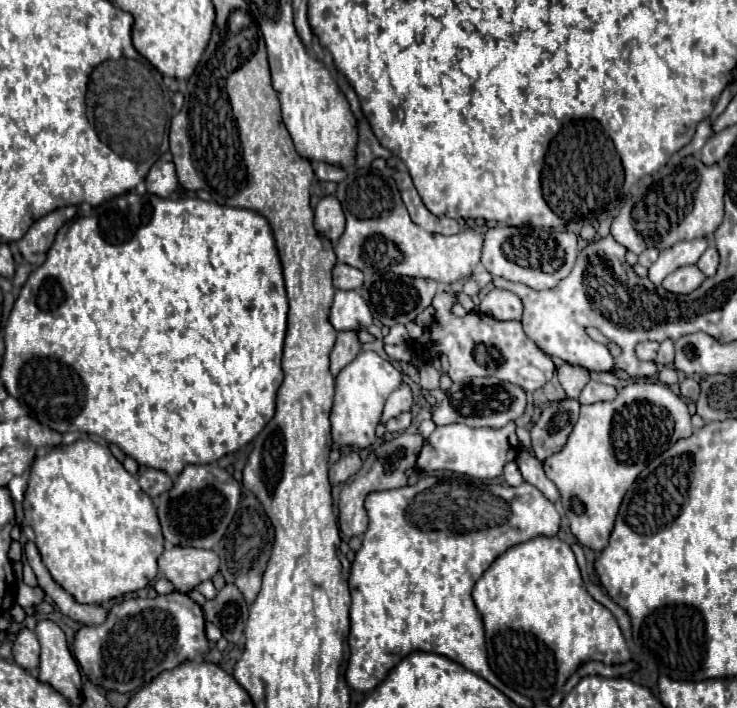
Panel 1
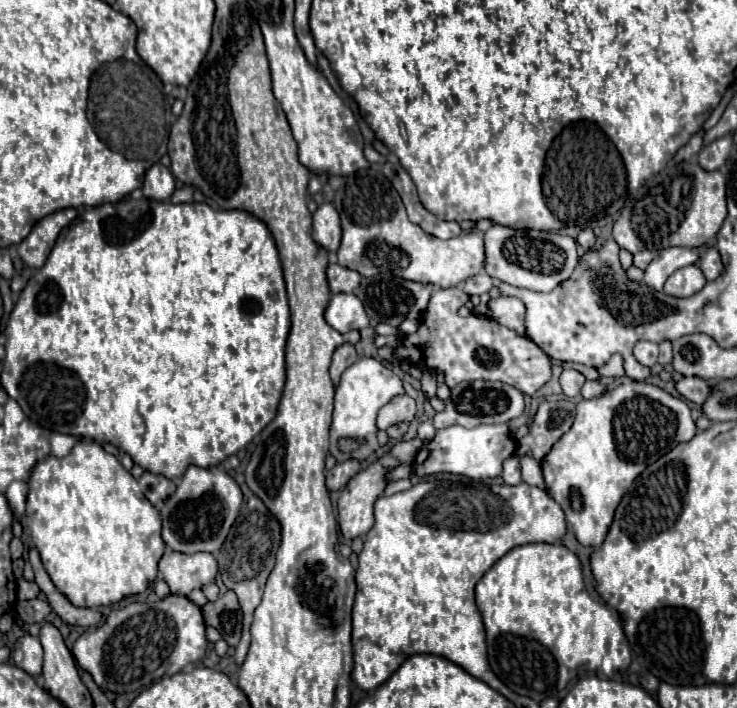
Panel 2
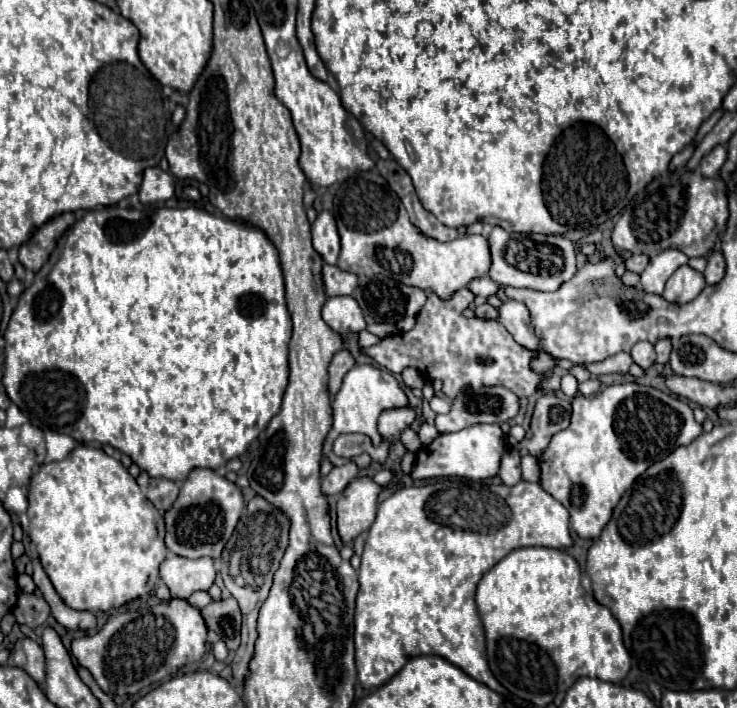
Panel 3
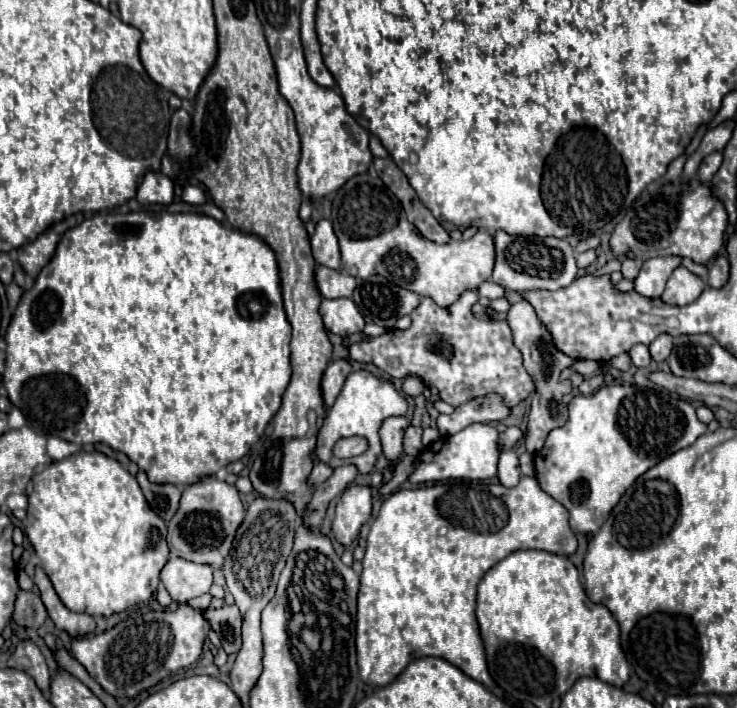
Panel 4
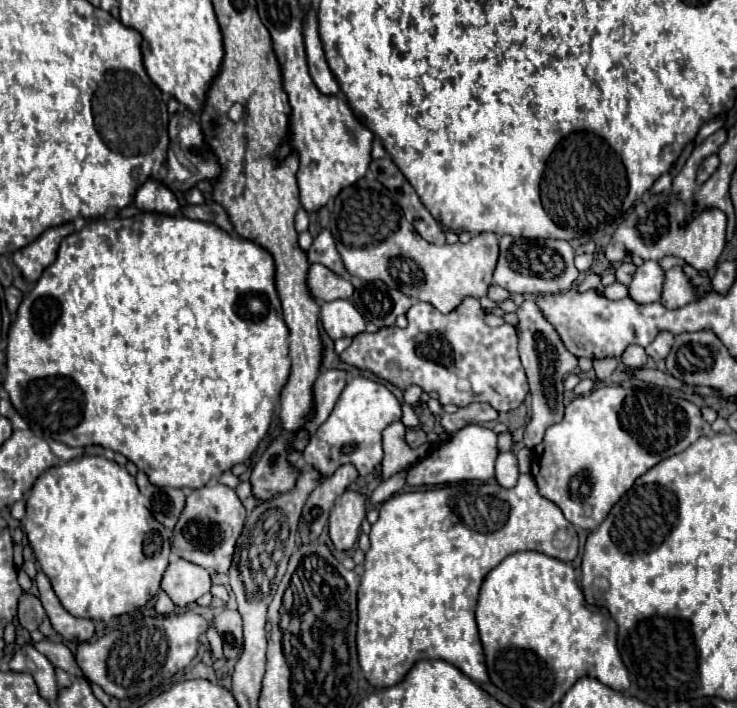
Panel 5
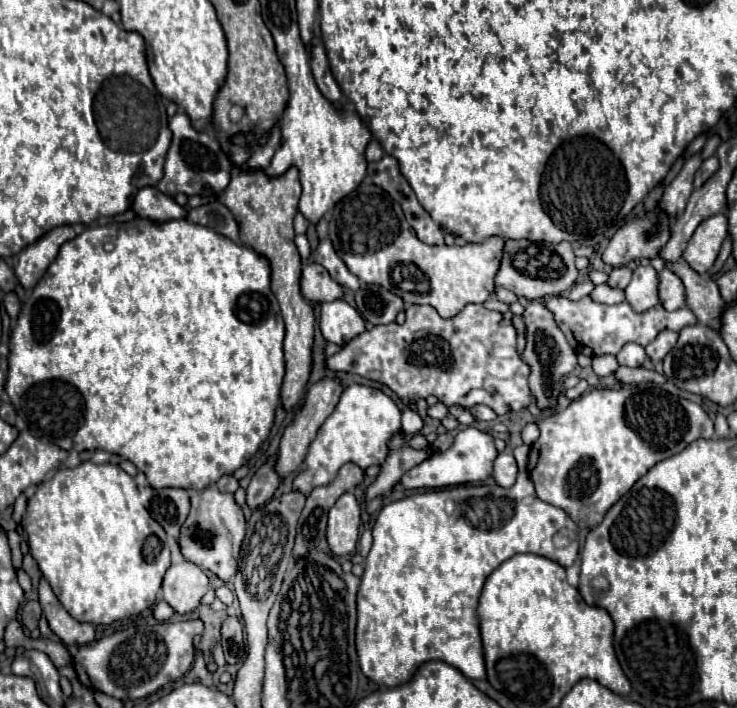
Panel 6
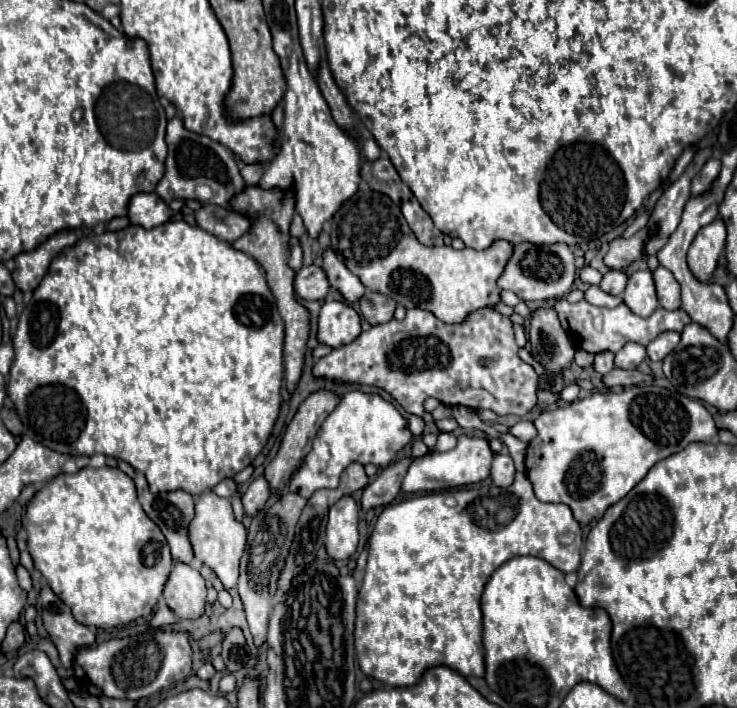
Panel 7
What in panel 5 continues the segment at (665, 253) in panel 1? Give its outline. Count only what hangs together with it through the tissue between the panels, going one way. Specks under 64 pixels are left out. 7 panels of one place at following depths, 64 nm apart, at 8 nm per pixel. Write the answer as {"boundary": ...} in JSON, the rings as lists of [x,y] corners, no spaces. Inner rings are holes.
{"boundary":[[[648,260],[642,266],[638,266],[628,292],[630,298],[636,304],[652,304],[660,300],[660,292],[662,292],[662,282],[664,282],[664,272],[660,270],[658,262]]]}

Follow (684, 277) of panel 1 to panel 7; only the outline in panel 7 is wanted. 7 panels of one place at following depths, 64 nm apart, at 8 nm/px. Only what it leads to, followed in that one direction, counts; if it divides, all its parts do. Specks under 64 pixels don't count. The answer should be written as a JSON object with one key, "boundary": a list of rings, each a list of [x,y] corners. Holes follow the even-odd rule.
{"boundary":[[[658,266],[652,274],[654,274],[660,306],[666,310],[678,310],[680,308],[680,286],[674,274],[664,266]]]}

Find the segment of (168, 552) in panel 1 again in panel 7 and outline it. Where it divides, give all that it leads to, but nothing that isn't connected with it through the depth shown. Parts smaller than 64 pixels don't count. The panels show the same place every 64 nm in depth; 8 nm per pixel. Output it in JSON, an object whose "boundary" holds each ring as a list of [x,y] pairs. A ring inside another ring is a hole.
{"boundary":[[[176,564],[164,586],[164,602],[178,618],[200,618],[206,610],[206,586],[200,572],[188,564]]]}

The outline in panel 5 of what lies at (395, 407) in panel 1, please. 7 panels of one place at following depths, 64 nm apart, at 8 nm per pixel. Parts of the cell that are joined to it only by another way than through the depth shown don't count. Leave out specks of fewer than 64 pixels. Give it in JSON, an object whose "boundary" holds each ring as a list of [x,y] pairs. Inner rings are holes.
{"boundary":[[[394,422],[384,430],[384,460],[382,460],[382,480],[408,470],[412,464],[420,462],[428,454],[428,446],[410,448],[404,440],[406,428],[402,422]]]}

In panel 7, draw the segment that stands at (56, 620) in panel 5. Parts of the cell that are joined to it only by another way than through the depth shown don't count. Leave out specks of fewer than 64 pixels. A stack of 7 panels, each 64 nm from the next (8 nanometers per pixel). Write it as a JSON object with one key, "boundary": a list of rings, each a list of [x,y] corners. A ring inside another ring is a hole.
{"boundary":[[[50,588],[42,590],[40,608],[42,608],[44,628],[60,652],[62,666],[72,668],[76,650],[96,644],[94,632],[88,626],[78,624],[70,608]]]}

